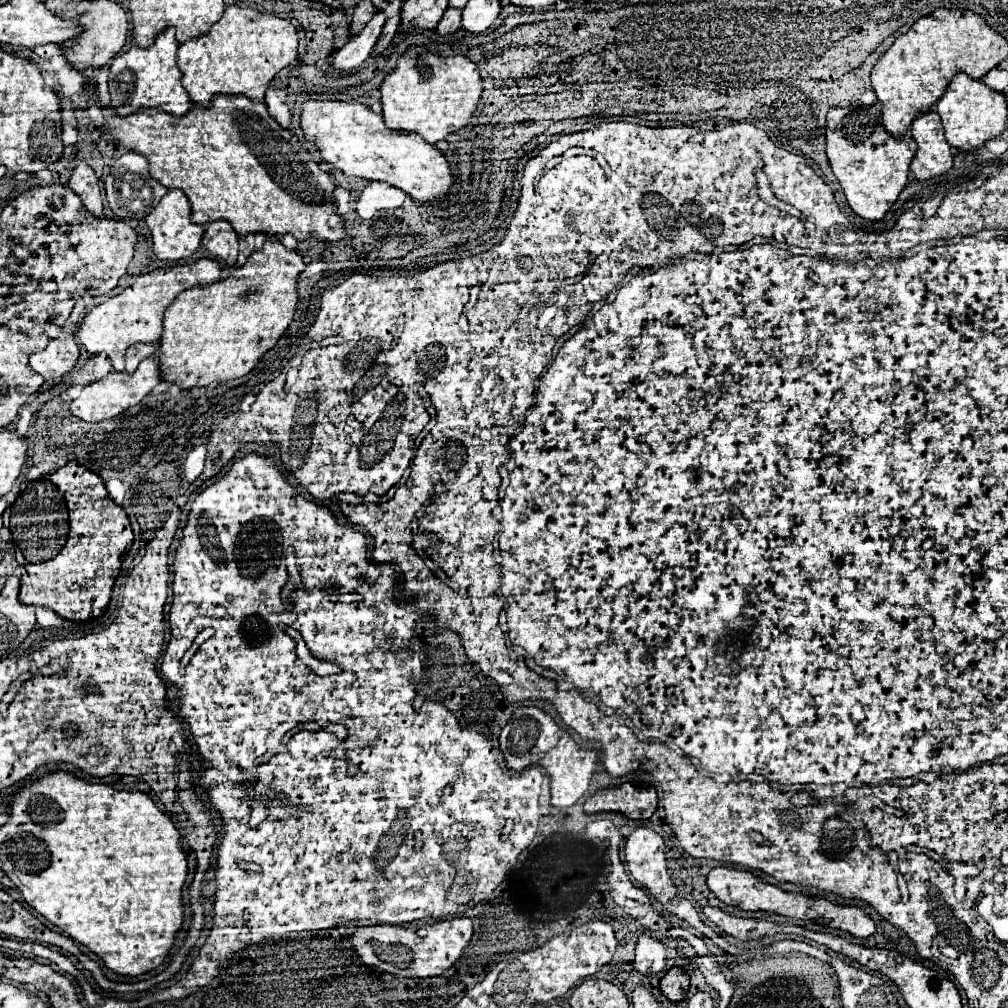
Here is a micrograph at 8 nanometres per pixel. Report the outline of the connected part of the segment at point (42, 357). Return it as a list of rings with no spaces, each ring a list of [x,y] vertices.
[[[69,318],[59,338],[49,340],[45,350],[29,356],[31,368],[37,374],[41,374],[45,380],[67,374],[79,358],[79,346],[75,342],[75,332],[77,332],[77,322],[75,318]]]

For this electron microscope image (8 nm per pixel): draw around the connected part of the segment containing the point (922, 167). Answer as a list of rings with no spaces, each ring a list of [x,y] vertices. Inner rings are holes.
[[[933,110],[921,112],[913,120],[911,136],[917,142],[917,152],[911,162],[911,172],[917,180],[941,176],[953,166],[951,146],[947,144],[939,116]]]

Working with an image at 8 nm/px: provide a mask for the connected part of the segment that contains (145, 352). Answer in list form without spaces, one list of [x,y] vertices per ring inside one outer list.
[[[133,344],[127,348],[127,354],[125,354],[125,364],[127,364],[127,372],[133,372],[137,368],[137,364],[151,356],[153,354],[153,346],[151,344]]]

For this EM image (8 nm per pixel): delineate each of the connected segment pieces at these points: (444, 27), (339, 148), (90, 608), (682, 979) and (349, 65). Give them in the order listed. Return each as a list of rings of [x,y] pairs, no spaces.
[[[449,6],[449,8],[445,10],[439,26],[437,26],[437,32],[439,32],[441,36],[447,36],[447,34],[455,32],[459,26],[461,26],[461,10],[455,8],[455,6]]]
[[[305,100],[301,104],[301,116],[299,116],[299,126],[305,134],[305,138],[319,150],[321,158],[329,164],[333,164],[337,170],[341,170],[345,176],[357,176],[365,180],[379,180],[387,182],[391,186],[401,188],[407,192],[411,198],[419,202],[429,202],[429,200],[443,200],[453,186],[451,180],[451,170],[449,162],[437,150],[433,144],[425,142],[419,134],[413,132],[393,132],[383,124],[381,114],[369,110],[365,104],[357,104],[353,108],[353,100],[341,102],[341,100]]]
[[[69,460],[49,478],[53,478],[53,486],[61,486],[61,494],[69,502],[69,542],[65,542],[65,550],[53,562],[23,564],[19,600],[45,606],[61,618],[85,622],[97,618],[107,608],[113,582],[125,558],[123,554],[133,544],[133,530],[125,510],[111,500],[103,478],[77,460]]]
[[[673,966],[661,976],[659,988],[669,1000],[673,1000],[673,1002],[683,1000],[687,990],[689,990],[689,976],[687,976],[687,972],[683,968]]]
[[[377,10],[373,14],[373,18],[367,22],[367,26],[361,30],[361,34],[353,36],[335,56],[333,56],[333,64],[339,72],[351,72],[355,68],[361,68],[363,62],[369,58],[379,34],[381,34],[381,28],[385,24],[387,16],[383,10]]]

